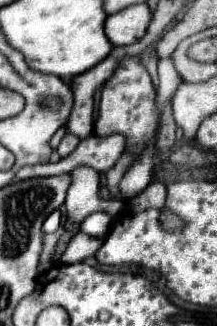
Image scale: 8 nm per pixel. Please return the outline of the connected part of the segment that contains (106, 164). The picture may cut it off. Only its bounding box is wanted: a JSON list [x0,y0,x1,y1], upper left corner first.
[16,135,124,181]

